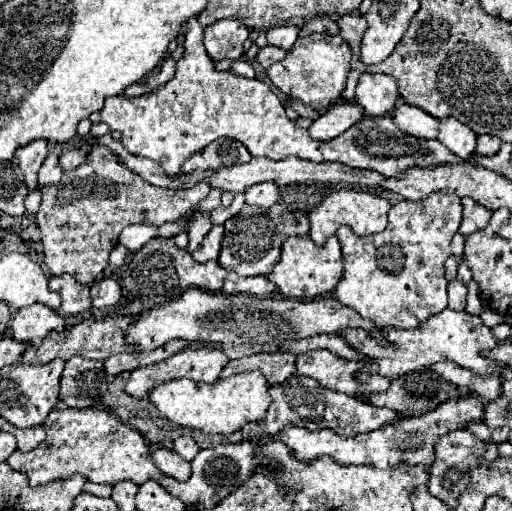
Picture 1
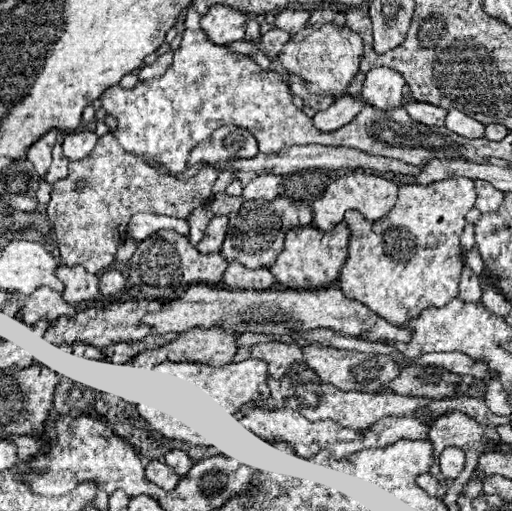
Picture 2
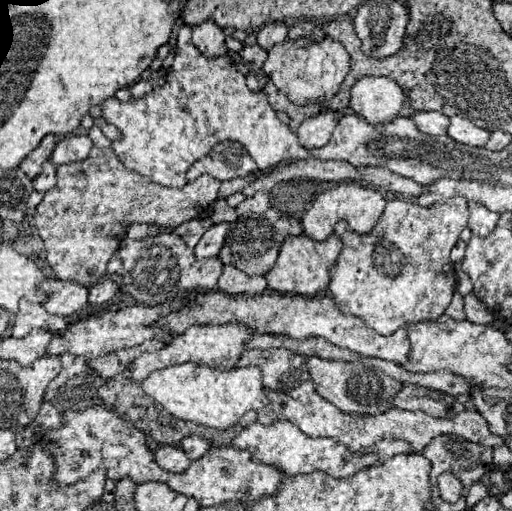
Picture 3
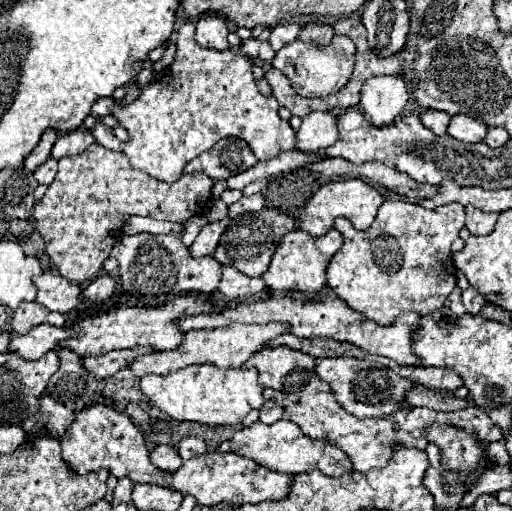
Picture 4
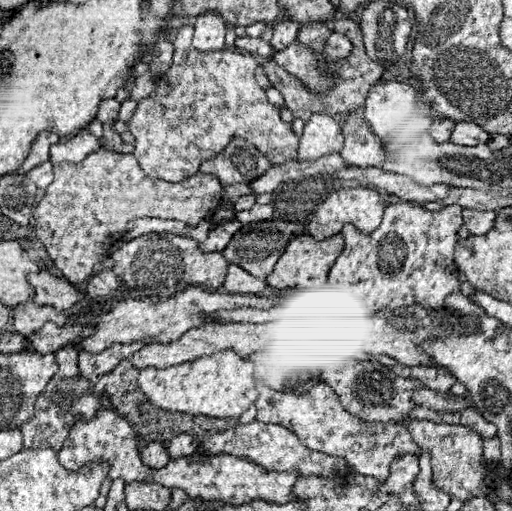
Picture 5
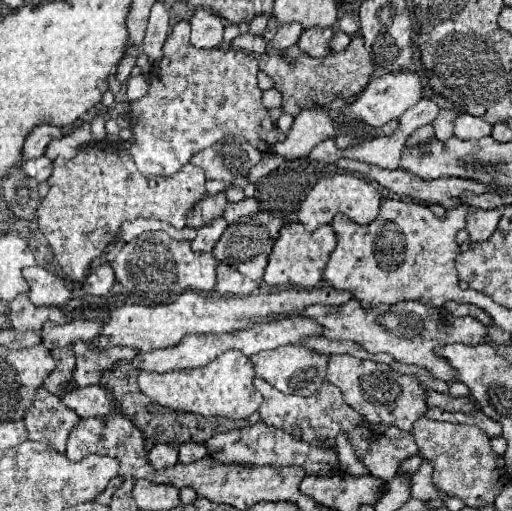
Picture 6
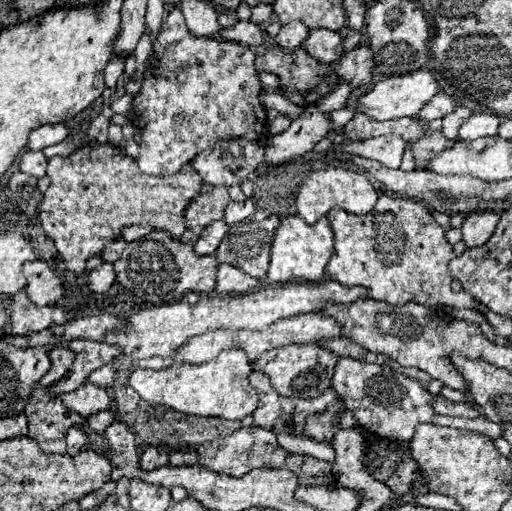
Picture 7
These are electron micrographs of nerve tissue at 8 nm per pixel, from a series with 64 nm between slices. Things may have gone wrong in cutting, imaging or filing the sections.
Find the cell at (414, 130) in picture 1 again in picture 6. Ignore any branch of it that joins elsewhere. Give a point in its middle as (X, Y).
(444, 124)

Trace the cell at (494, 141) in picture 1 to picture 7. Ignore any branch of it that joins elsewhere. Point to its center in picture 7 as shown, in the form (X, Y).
(508, 130)

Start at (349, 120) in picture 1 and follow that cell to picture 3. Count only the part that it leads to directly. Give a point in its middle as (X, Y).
(315, 133)

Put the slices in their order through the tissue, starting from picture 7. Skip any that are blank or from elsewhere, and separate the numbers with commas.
7, 6, 5, 4, 3, 2, 1

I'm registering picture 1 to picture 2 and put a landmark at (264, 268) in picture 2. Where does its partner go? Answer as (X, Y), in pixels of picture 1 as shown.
(260, 275)

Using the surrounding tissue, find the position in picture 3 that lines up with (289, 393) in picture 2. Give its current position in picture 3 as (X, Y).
(287, 405)

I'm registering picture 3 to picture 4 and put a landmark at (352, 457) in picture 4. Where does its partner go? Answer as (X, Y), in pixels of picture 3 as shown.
(350, 460)

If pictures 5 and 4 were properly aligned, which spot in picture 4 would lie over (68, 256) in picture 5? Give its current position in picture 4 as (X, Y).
(68, 254)

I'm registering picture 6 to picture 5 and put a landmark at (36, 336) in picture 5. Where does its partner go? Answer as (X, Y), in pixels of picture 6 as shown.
(34, 335)

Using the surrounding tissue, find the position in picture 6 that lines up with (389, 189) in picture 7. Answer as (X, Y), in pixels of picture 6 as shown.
(391, 192)

